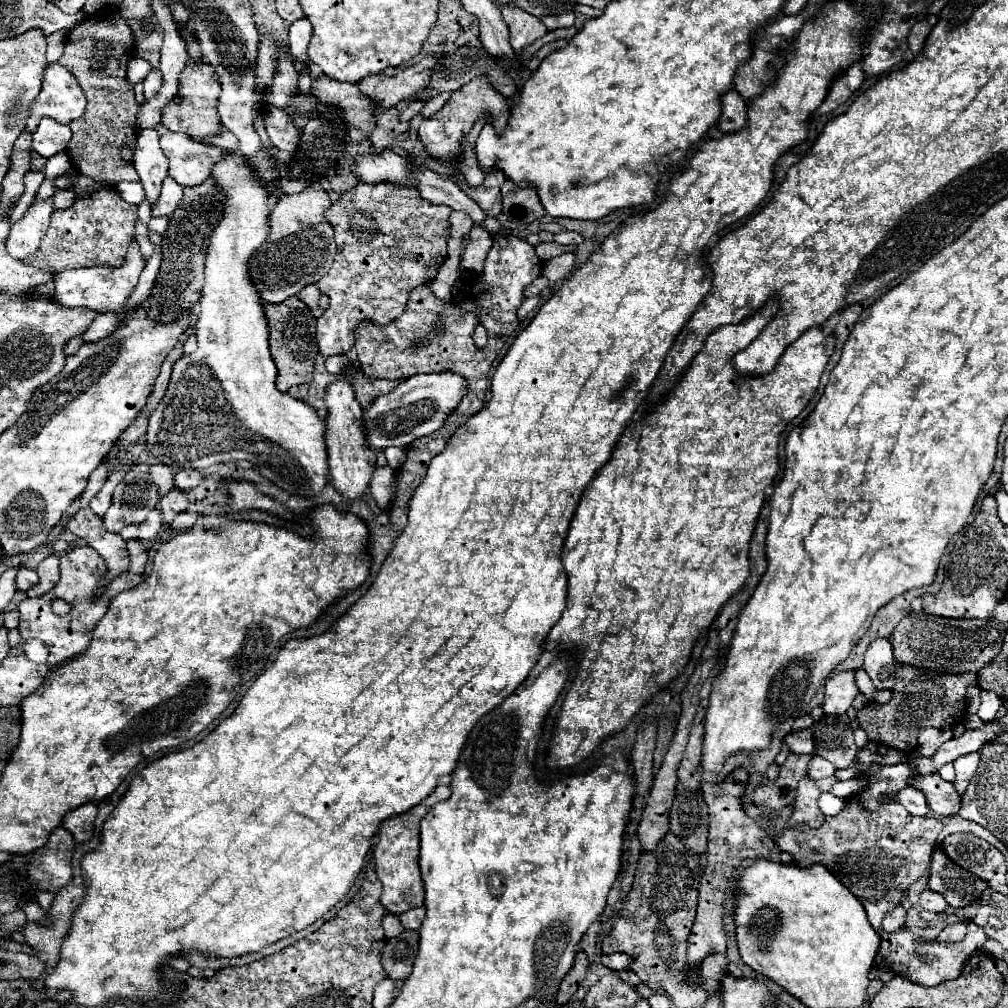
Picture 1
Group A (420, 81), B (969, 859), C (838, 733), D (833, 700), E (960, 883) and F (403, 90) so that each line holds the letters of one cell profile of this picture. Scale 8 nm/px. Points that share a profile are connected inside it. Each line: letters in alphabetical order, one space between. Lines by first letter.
A F
B
C
D
E

